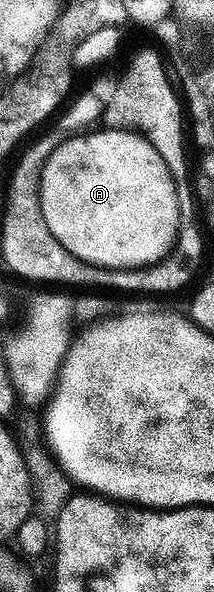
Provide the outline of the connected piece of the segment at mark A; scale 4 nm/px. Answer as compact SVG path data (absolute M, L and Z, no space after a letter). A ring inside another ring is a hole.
M101 128L101 133L88 133L83 135L72 135L63 141L57 149L50 155L50 159L45 163L44 170L40 176L40 202L42 203L42 215L46 219L46 227L78 259L82 259L91 265L100 265L104 269L138 269L145 265L152 265L155 261L160 261L172 249L176 243L176 230L180 228L180 212L178 211L178 191L174 187L174 179L162 163L162 155L150 147L150 143L136 133L127 133L124 129Z

